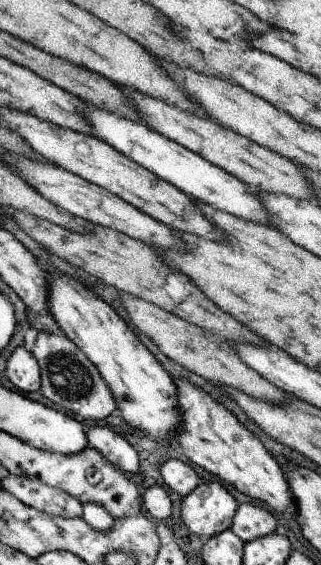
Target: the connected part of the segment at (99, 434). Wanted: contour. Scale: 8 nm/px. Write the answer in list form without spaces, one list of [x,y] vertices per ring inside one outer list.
[[[95,425],[86,433],[88,445],[103,453],[111,465],[115,465],[123,473],[137,474],[140,470],[139,457],[129,438],[124,438],[107,426]]]

